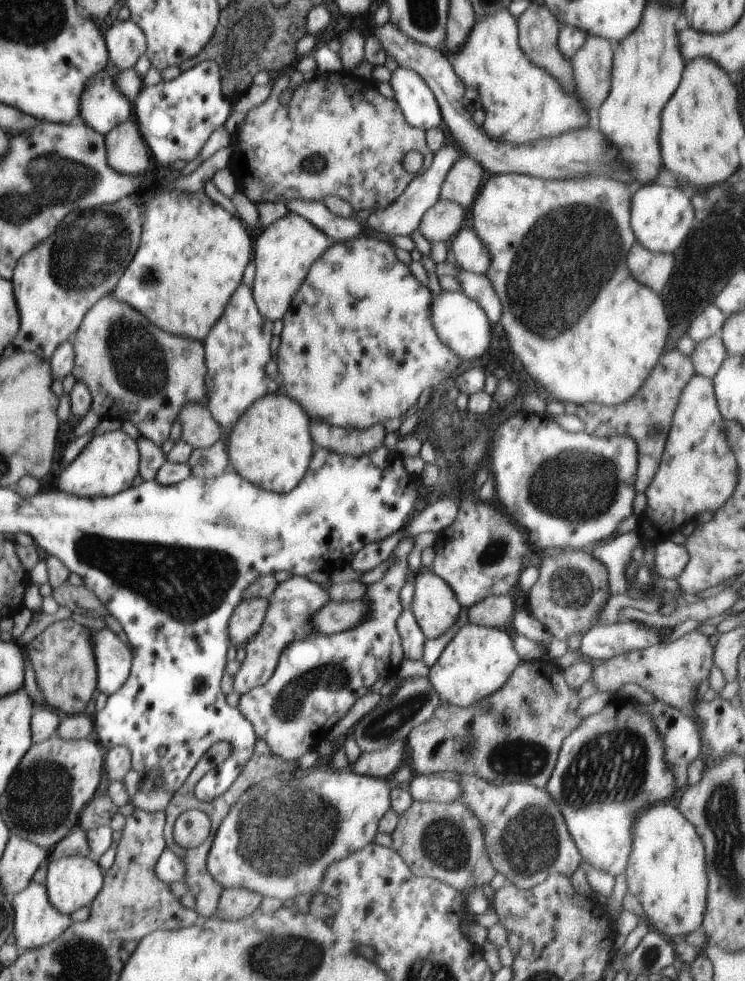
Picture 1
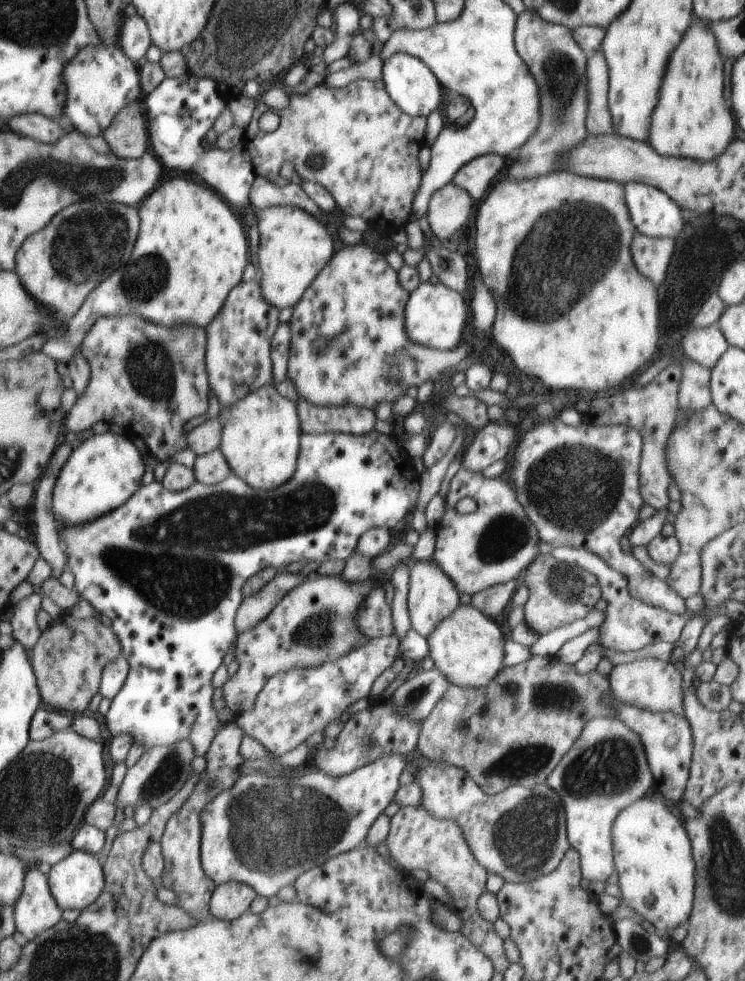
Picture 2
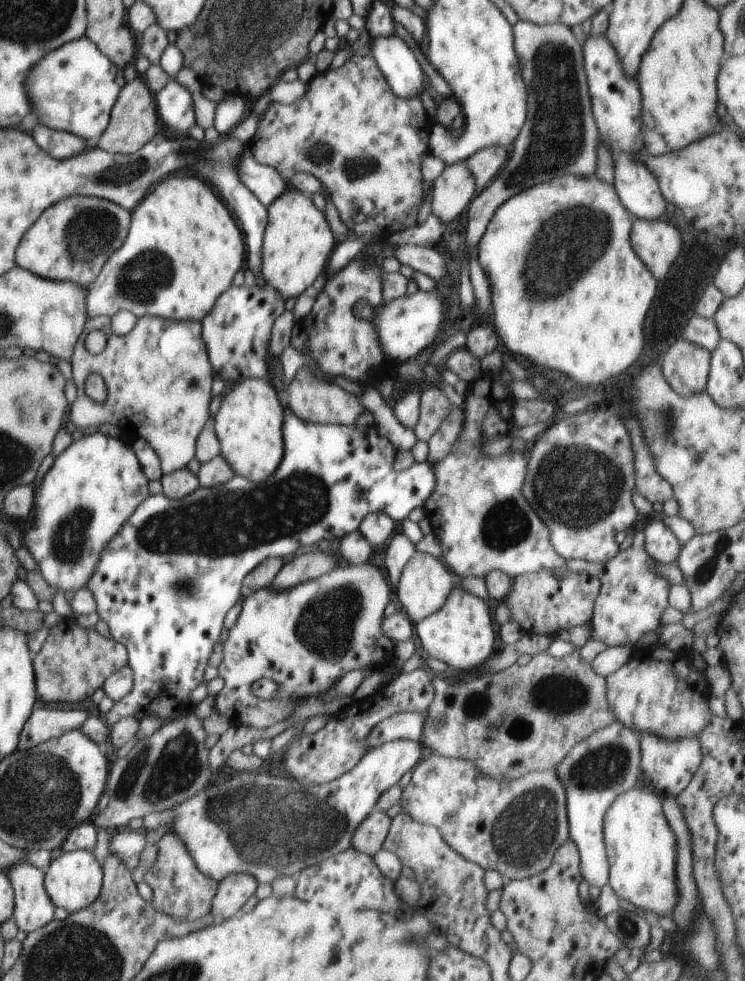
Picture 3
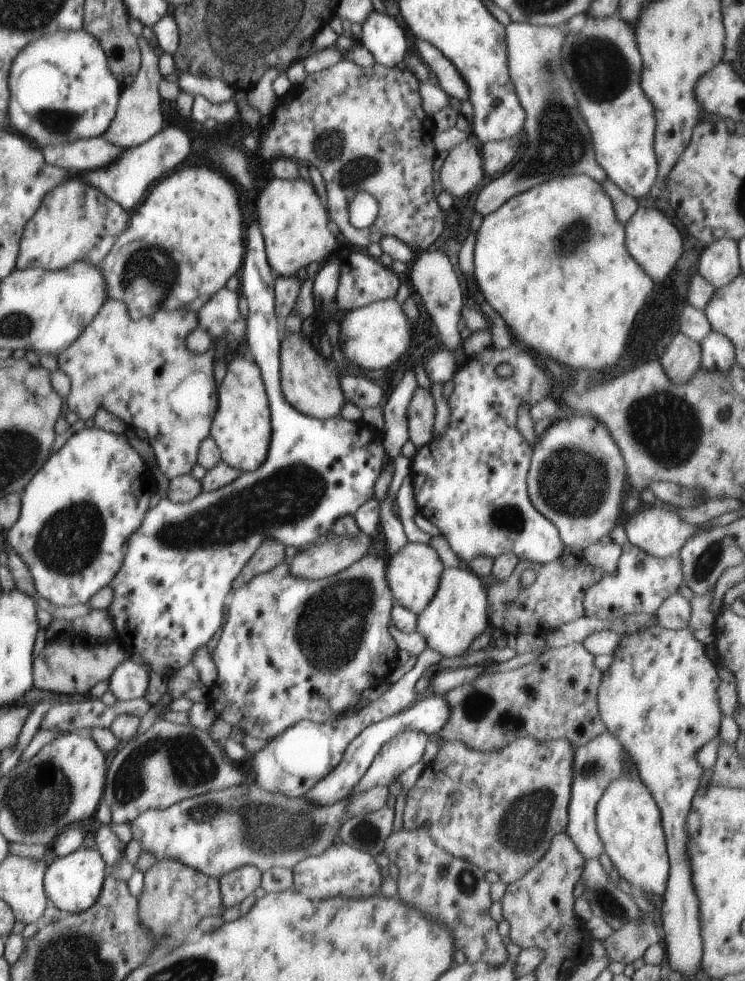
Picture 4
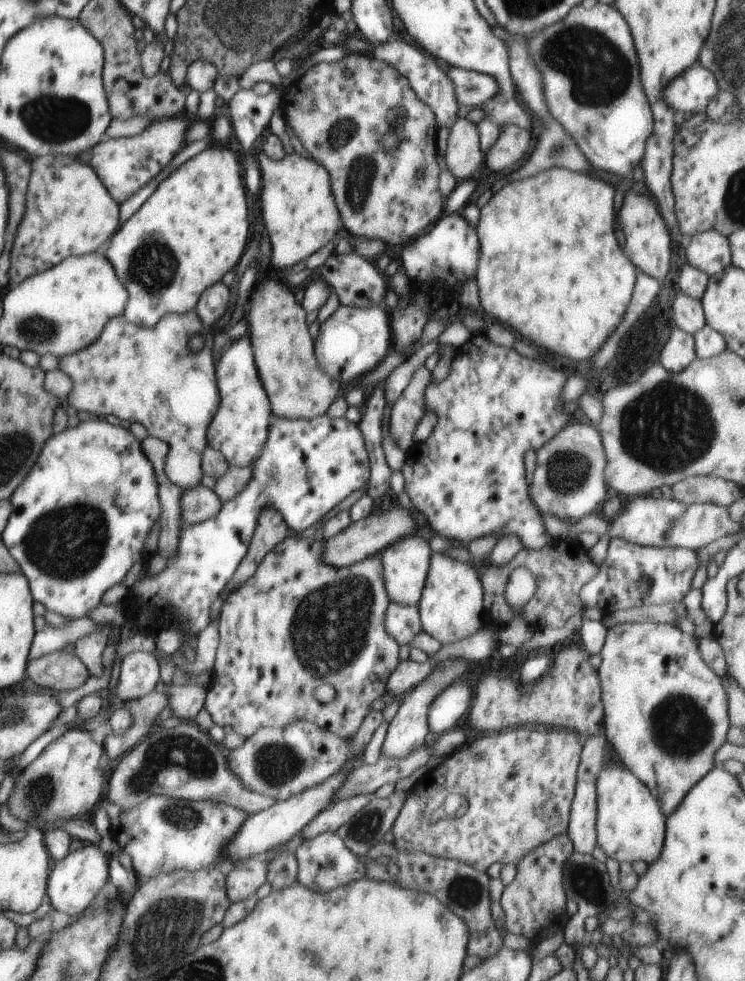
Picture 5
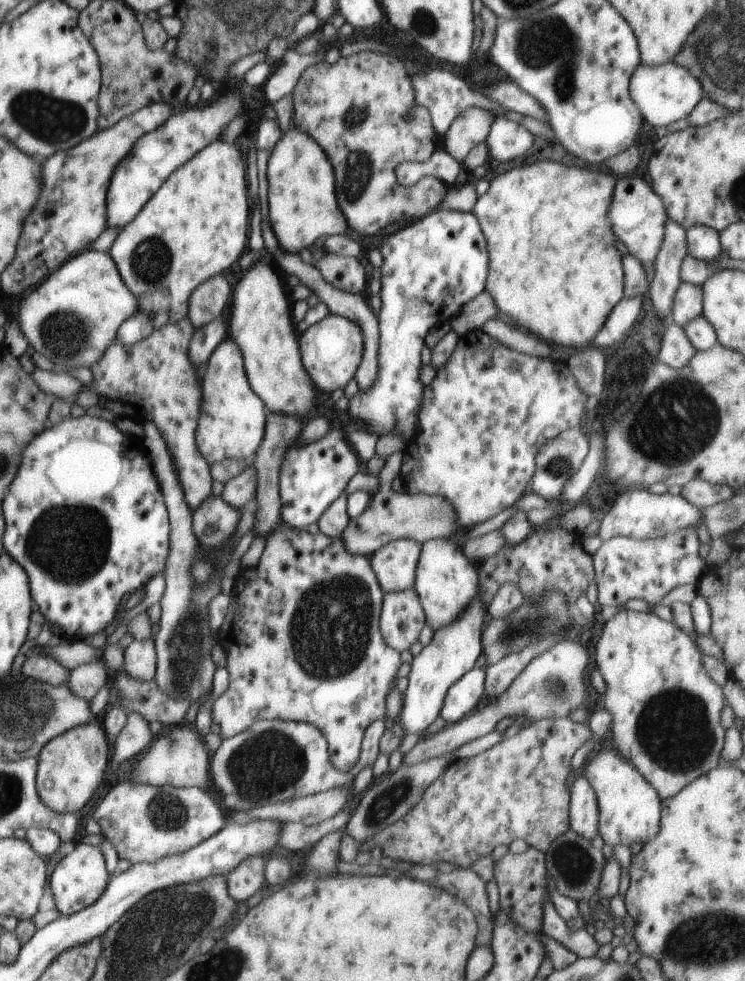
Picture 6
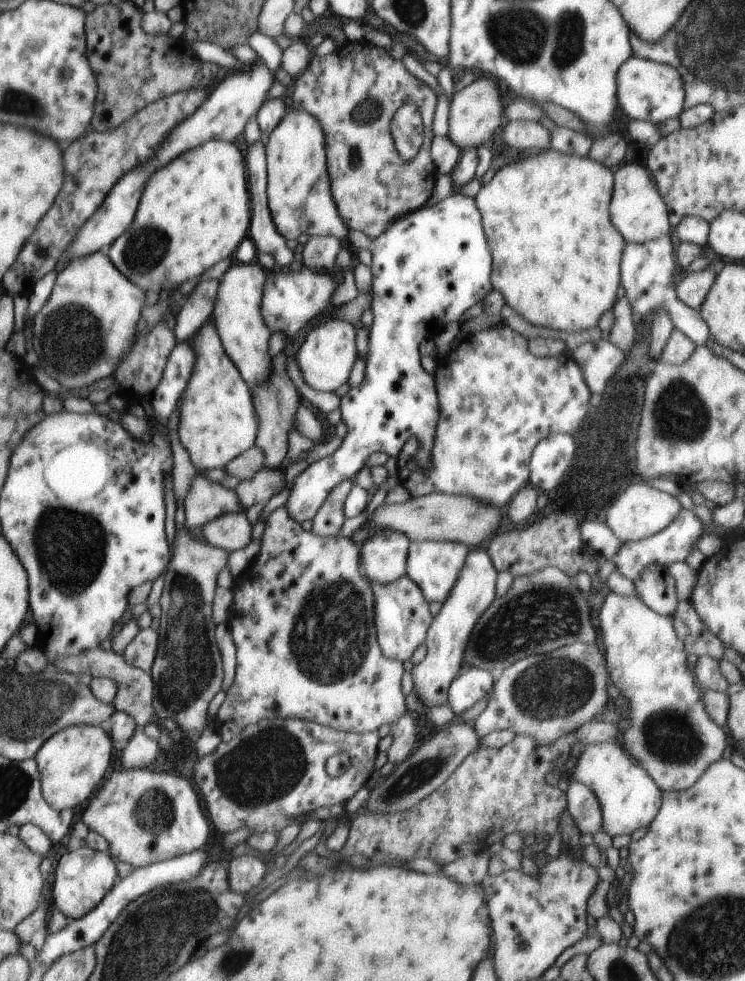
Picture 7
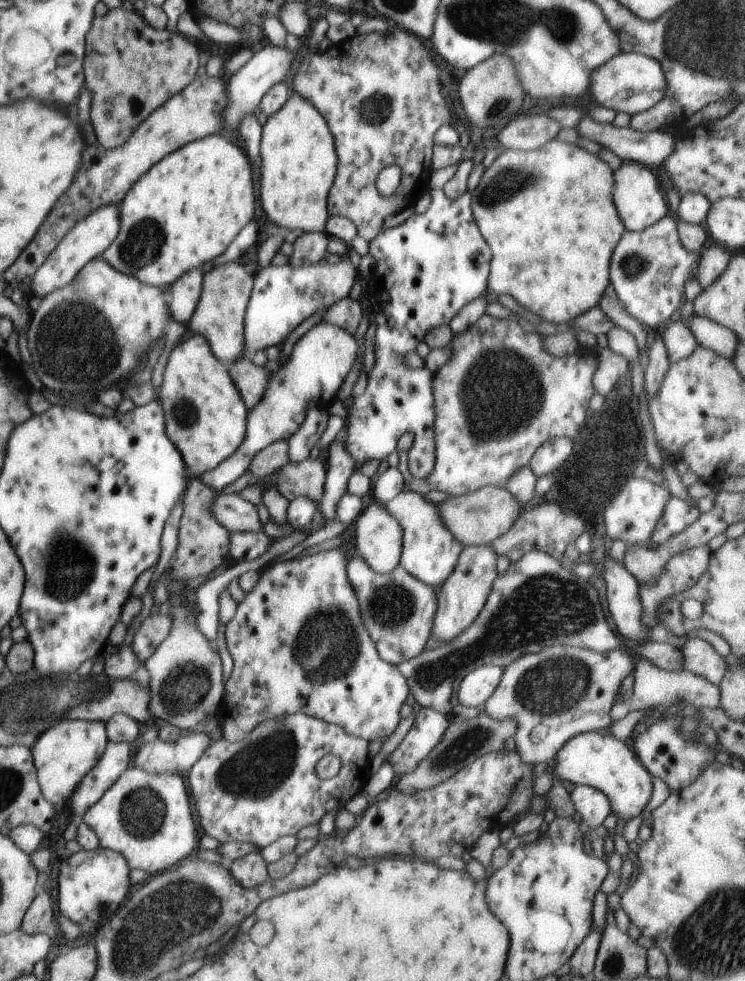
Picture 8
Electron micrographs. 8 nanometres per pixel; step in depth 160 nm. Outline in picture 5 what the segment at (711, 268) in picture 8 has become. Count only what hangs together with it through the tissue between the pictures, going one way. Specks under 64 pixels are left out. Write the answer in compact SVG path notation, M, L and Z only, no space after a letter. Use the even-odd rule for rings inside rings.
M682 292L676 295L670 314L676 327L691 335L707 324L701 300Z

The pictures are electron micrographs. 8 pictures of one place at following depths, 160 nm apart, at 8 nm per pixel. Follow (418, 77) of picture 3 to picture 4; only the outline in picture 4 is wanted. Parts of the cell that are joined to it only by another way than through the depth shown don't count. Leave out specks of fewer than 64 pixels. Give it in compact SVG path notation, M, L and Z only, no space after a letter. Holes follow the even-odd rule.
M374 9L361 25L358 43L373 54L376 63L385 67L395 67L407 57L404 31L393 17Z

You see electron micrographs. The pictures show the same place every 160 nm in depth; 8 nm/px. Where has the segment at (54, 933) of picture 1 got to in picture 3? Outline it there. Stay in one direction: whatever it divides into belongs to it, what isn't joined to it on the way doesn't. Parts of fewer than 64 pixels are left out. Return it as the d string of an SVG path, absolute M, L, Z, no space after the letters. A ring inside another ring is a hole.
M20 861L6 871L14 891L13 921L29 933L54 920L55 906L45 891L45 873L34 865Z

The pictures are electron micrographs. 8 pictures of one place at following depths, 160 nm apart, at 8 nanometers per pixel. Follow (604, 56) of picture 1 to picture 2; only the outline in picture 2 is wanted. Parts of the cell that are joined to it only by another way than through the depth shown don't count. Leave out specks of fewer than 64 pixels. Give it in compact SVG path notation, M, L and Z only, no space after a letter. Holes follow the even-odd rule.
M594 52L587 58L588 110L585 126L588 134L614 133L609 112L609 74L608 62L602 52Z

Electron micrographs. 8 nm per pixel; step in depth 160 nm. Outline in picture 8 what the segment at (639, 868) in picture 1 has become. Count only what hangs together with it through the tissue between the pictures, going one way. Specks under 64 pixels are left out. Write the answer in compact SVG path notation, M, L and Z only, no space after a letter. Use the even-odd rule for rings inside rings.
M586 731L572 737L556 753L549 770L560 781L600 789L610 799L611 812L627 822L642 813L653 791L649 770L624 741L608 732Z

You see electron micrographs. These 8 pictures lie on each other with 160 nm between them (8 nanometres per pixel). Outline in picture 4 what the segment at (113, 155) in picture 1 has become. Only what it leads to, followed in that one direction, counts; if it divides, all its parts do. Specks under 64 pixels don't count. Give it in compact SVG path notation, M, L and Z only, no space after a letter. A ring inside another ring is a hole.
M138 35L137 44L140 44L141 50L141 67L137 72L137 77L133 83L121 91L121 95L117 104L116 114L108 127L108 130L103 134L103 137L113 145L118 145L120 148L131 149L132 147L140 146L147 140L150 140L162 128L164 116L162 115L163 98L159 93L159 82L162 76L158 69L158 57L155 50L149 45L147 40L144 40L144 35Z

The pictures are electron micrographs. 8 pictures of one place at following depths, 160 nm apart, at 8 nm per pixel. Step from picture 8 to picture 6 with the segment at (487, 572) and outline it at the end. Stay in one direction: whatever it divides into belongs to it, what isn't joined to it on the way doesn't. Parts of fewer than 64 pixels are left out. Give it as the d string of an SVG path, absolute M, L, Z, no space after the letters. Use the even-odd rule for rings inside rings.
M480 593L474 598L472 606L456 618L456 622L448 624L442 630L434 632L434 638L428 646L413 658L411 669L407 676L409 683L403 694L403 706L398 716L405 734L418 734L423 737L426 729L440 716L448 690L464 674L475 668L482 649L482 632L484 620L488 618L489 610L480 600Z

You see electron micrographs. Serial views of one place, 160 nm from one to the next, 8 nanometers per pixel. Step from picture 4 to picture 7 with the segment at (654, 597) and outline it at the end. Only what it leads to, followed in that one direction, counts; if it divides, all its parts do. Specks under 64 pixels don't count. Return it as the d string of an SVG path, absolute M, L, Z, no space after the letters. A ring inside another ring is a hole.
M682 507L679 510L678 516L664 530L653 534L647 539L624 543L621 549L608 560L614 561L617 564L617 569L621 576L633 582L637 581L640 578L640 573L652 563L658 563L668 568L673 562L684 562L686 557L692 552L690 551L690 546L694 542L698 542L701 537L700 535L703 533L702 528L703 523L694 512Z

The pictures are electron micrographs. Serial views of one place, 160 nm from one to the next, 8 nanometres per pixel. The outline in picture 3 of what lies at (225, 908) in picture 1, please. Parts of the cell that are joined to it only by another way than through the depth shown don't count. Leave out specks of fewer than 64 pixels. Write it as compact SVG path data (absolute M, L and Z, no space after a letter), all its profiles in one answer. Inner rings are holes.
M232 873L223 878L214 895L211 913L215 924L232 918L241 912L248 898L258 893L257 880L248 873Z

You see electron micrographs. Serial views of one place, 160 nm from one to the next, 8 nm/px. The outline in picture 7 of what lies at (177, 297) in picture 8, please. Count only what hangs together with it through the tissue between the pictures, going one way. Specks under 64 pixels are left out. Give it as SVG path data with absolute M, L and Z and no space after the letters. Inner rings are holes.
M202 278L188 295L187 303L176 317L173 331L178 343L190 342L199 328L208 322L216 302L218 289L219 279Z

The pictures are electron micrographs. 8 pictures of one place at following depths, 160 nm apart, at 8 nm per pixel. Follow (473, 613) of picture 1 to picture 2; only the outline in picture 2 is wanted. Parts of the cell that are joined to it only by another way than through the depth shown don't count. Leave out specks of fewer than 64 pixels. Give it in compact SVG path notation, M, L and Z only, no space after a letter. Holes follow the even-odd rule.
M517 579L506 582L506 584L490 586L490 588L482 590L480 593L474 594L471 606L480 610L484 616L495 620L510 604L521 582L521 579Z

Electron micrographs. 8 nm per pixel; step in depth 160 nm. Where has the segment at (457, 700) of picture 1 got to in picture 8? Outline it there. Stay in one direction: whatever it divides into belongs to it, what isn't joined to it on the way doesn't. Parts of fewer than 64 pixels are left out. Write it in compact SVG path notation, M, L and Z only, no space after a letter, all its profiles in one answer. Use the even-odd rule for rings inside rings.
M404 488L398 496L384 504L387 511L400 523L403 543L399 564L412 576L428 586L440 586L452 574L463 544L453 537L439 513L440 504L428 501L422 493Z

